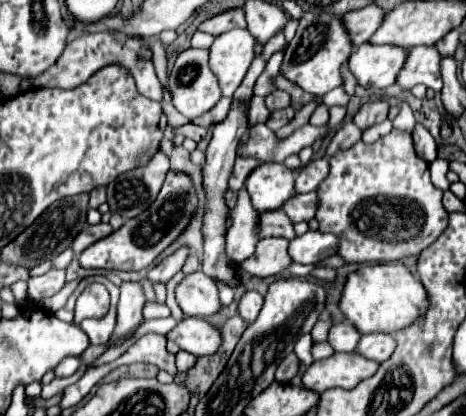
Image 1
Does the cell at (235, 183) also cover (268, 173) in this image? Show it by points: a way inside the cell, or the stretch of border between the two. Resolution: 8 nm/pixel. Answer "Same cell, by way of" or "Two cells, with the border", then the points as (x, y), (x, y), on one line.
Two cells, with the border (245, 189), (246, 180), (253, 172), (253, 169), (265, 163)

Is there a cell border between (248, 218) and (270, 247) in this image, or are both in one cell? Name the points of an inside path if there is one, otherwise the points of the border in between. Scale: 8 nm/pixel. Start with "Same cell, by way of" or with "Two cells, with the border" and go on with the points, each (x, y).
Two cells, with the border (239, 267), (241, 263), (244, 263), (244, 260), (247, 260), (254, 254), (261, 238)

